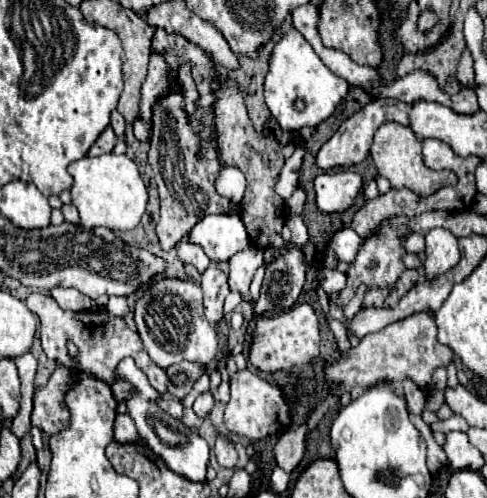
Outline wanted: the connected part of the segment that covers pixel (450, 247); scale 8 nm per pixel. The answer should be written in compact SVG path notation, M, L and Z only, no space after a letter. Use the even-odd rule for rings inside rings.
M432 228L426 234L426 260L424 260L424 272L426 280L434 280L438 276L444 276L448 270L452 270L460 260L460 250L456 236L444 228Z

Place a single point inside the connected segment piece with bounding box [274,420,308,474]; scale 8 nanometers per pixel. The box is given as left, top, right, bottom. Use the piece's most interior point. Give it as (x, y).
(291, 445)

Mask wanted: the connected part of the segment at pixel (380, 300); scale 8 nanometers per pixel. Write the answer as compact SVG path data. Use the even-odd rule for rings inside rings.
M384 286L384 288L370 288L368 292L366 292L366 300L364 300L364 306L382 306L384 304L384 300L386 300L386 296L388 296L388 288Z

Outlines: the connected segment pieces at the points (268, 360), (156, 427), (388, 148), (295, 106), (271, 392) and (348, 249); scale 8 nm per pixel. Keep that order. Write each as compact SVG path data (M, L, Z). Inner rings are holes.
M308 302L294 304L284 312L270 312L256 316L252 320L252 348L250 362L262 372L276 372L282 368L290 368L290 372L302 374L308 378L310 370L306 370L308 362L318 356L318 318Z
M130 358L122 360L122 364L118 364L116 378L130 380L134 384L134 388L138 390L134 396L130 396L130 400L126 400L126 406L128 406L128 414L136 422L140 438L144 438L148 442L148 446L158 456L162 456L162 460L166 462L166 466L172 472L176 472L192 482L206 482L206 466L208 466L208 452L210 452L208 442L204 438L200 438L196 432L188 430L180 420L172 418L170 414L164 414L158 406L154 406L154 400L160 394L148 384L146 374L134 364L134 360L130 360Z
M384 122L376 134L374 134L374 142L370 148L370 156L374 158L376 170L380 176L388 178L392 188L408 188L420 196L430 196L434 192L438 192L444 186L452 186L458 182L456 174L452 170L430 170L424 162L422 162L422 144L420 140L414 136L410 126L402 126L398 122Z
M290 28L274 44L268 62L264 98L282 130L300 130L304 126L318 126L334 112L334 108L340 104L346 92L348 92L348 82L336 76L320 60L320 56L312 50L306 38L298 34L296 28Z
M242 370L232 376L230 390L232 390L232 398L224 412L224 424L232 434L246 436L250 440L260 440L288 428L290 404L278 386L268 384L258 374L250 374L250 370Z
M342 228L334 234L330 246L334 248L336 256L342 260L342 262L354 262L356 260L356 254L362 246L362 238L352 230L352 228Z

